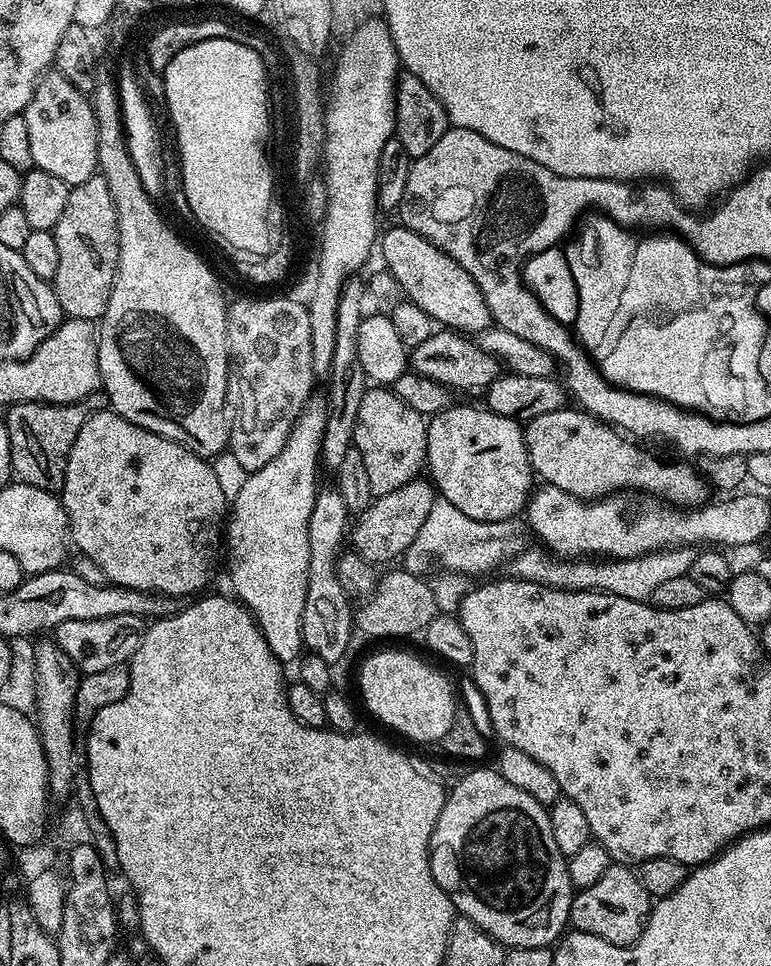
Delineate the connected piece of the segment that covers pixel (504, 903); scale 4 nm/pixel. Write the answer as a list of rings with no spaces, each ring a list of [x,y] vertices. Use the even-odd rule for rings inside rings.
[[[484,766],[473,767],[476,768],[473,772],[466,773],[453,788],[450,788],[442,810],[438,814],[438,822],[432,831],[430,848],[430,863],[434,878],[438,882],[438,886],[442,886],[444,893],[452,899],[453,909],[463,919],[474,922],[486,934],[494,937],[505,949],[547,948],[555,945],[565,935],[566,929],[569,927],[568,915],[572,909],[574,889],[568,873],[568,861],[562,854],[562,850],[558,850],[558,846],[554,842],[554,833],[550,831],[548,808],[545,805],[534,802],[534,798],[530,798],[530,794],[525,794],[522,790],[518,790],[518,786],[510,786],[510,782],[506,782],[506,778],[502,778],[502,774],[497,772],[495,767],[480,767]]]

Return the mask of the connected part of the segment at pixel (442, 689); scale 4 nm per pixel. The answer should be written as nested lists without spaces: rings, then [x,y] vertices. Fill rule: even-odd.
[[[376,652],[364,660],[360,668],[360,692],[364,695],[364,704],[385,724],[396,732],[401,732],[408,740],[417,740],[420,744],[438,742],[450,730],[454,710],[458,703],[452,697],[452,688],[440,672],[435,672],[424,660],[419,660],[412,652]]]

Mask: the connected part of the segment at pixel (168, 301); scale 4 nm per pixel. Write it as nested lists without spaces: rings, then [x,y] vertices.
[[[97,75],[96,88],[90,93],[98,130],[98,172],[110,186],[114,210],[118,214],[118,262],[108,305],[98,324],[98,370],[103,395],[111,411],[186,446],[194,454],[215,458],[230,444],[230,420],[226,409],[228,395],[228,310],[224,292],[212,268],[176,237],[176,232],[160,217],[157,201],[148,195],[138,178],[124,134],[124,113],[120,110],[117,85]]]

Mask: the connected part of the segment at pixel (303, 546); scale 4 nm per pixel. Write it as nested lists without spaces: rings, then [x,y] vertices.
[[[309,399],[292,424],[290,434],[274,458],[266,462],[256,472],[249,472],[241,492],[231,501],[230,519],[226,524],[226,560],[228,556],[228,576],[232,579],[231,591],[256,620],[256,625],[266,638],[266,646],[279,660],[281,665],[299,661],[304,639],[300,633],[302,610],[306,606],[306,586],[310,566],[310,542],[308,523],[310,510],[318,491],[316,470],[322,466],[322,438],[326,430],[327,403],[323,399]]]

